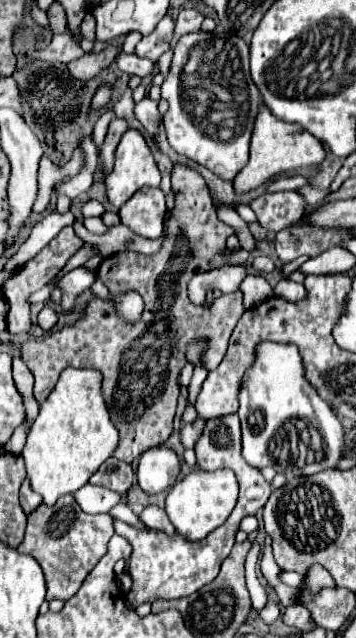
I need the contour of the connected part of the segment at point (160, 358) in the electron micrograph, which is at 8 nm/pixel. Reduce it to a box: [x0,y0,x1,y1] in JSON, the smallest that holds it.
[19,163,245,463]

